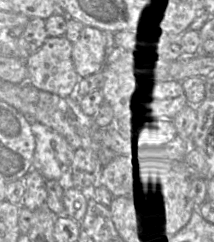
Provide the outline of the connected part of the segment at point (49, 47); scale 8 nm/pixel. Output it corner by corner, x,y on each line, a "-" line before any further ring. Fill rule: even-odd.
48,37
42,47
25,60
28,82
35,88
73,99
80,81
72,60
73,44
65,37

